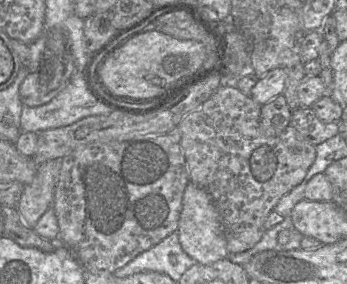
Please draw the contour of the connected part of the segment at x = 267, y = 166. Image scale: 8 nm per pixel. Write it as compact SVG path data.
M222 84L197 109L188 113L178 125L190 181L205 190L214 201L221 218L228 253L252 248L267 231L264 223L278 201L306 177L316 159L316 148L292 125L280 134L266 136L261 130L261 106L243 94L235 84Z

